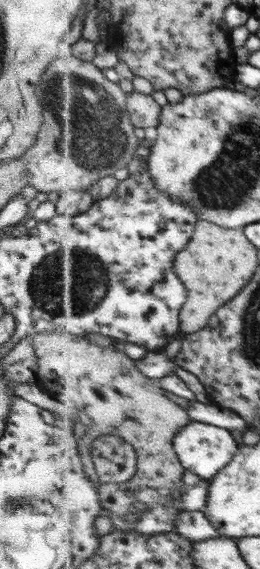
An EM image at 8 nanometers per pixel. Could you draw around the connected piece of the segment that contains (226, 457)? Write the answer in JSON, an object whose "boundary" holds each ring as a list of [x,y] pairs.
{"boundary":[[[192,421],[182,428],[174,440],[174,448],[177,449],[182,465],[186,467],[186,470],[206,482],[214,479],[218,472],[226,468],[234,460],[239,447],[240,445],[236,442],[236,438],[226,428],[219,428],[212,424],[204,424],[197,421]]]}

